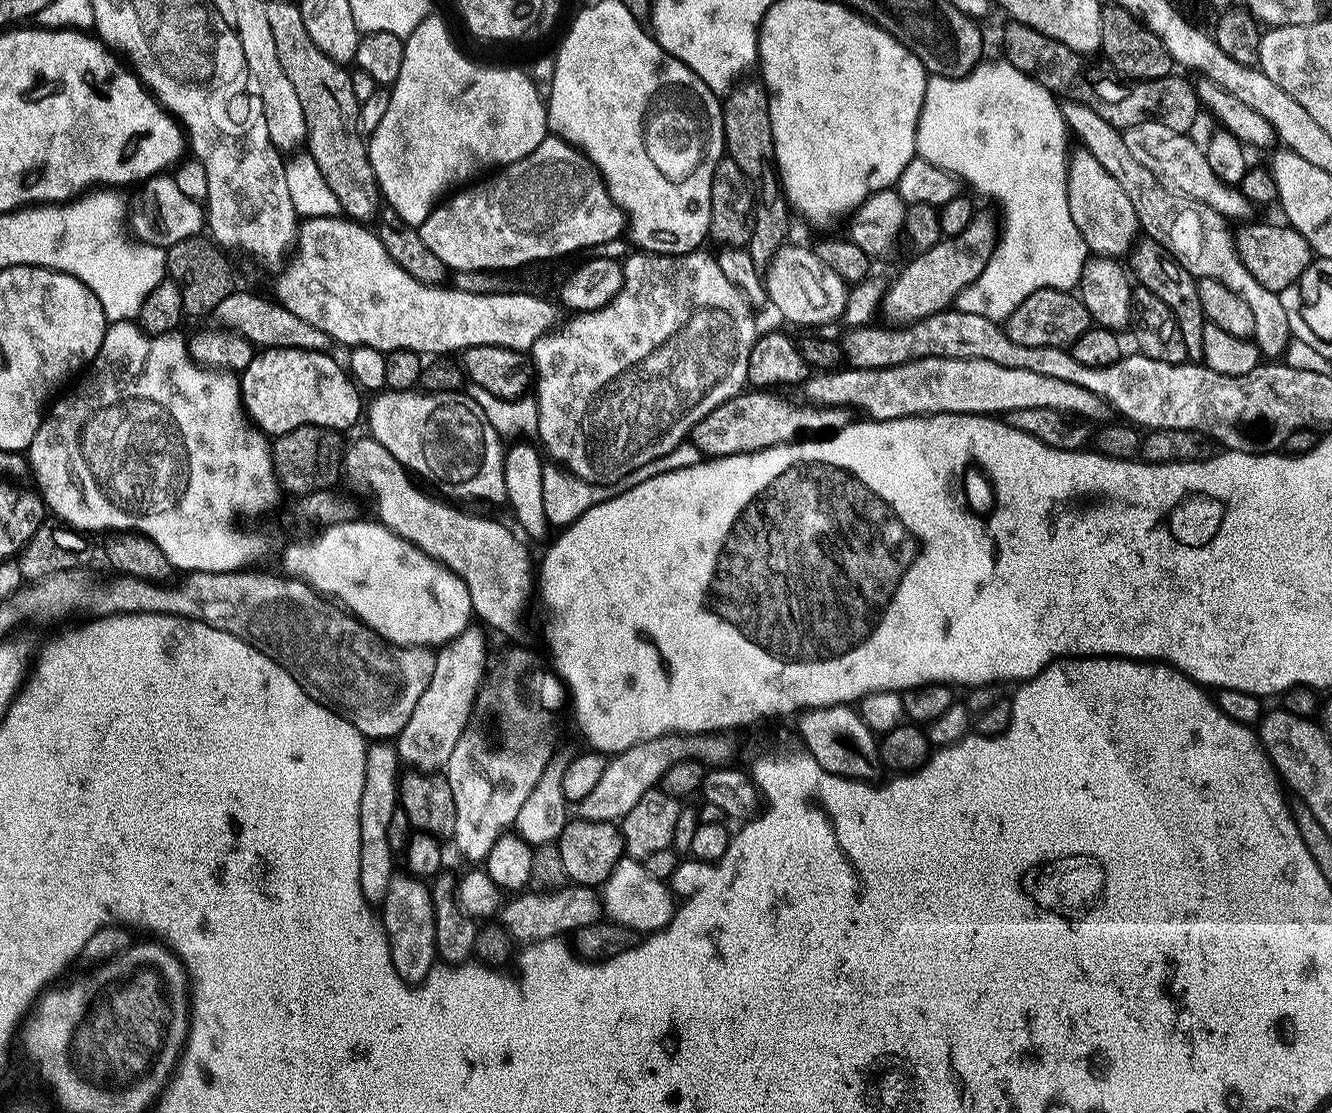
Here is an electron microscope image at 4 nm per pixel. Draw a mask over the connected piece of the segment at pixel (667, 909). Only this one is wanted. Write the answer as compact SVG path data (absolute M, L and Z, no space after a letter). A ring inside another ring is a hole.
M639 860L620 861L612 877L602 885L602 912L611 923L643 934L655 934L663 932L676 919L678 900L665 881L663 884L644 868L647 867Z

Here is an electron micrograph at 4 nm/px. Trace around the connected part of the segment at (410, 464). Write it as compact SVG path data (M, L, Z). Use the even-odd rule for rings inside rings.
M384 390L373 400L376 401L371 401L366 412L366 424L368 420L372 427L371 439L386 446L413 477L429 480L434 487L453 496L448 497L453 501L485 500L502 505L507 501L505 441L488 424L482 406L471 395L463 391L425 395L420 390Z

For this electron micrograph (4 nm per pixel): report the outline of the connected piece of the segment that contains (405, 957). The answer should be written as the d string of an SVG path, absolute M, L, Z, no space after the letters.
M400 874L389 886L382 911L382 927L388 933L394 970L407 984L423 985L425 978L437 967L436 954L436 901L431 887L415 876Z

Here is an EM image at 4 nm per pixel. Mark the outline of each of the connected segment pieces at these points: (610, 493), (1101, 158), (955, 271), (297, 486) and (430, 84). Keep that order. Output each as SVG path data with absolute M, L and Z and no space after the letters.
M691 442L684 443L673 454L668 454L664 458L652 462L649 466L644 466L636 470L634 474L628 475L617 483L614 488L607 485L596 485L578 479L559 468L557 465L548 464L543 472L543 512L551 527L563 530L572 525L578 518L585 516L594 506L600 505L604 501L612 500L617 493L629 492L635 486L640 486L644 482L653 481L654 478L662 477L664 474L674 473L680 469L688 469L703 463L704 455L699 447Z
M1071 102L1063 105L1064 120L1073 133L1080 135L1083 147L1098 162L1112 178L1117 179L1122 190L1129 195L1130 202L1139 218L1141 231L1147 239L1160 243L1161 246L1199 281L1216 280L1227 286L1230 291L1244 298L1255 317L1254 342L1261 353L1270 360L1281 359L1293 339L1290 321L1282 305L1279 293L1267 290L1251 274L1249 268L1242 262L1240 252L1236 248L1233 227L1227 217L1224 217L1205 203L1178 195L1166 190L1164 184L1158 182L1154 174L1140 162L1135 161L1125 144L1123 133L1110 126L1106 118L1098 118L1094 110L1084 104Z
M977 215L972 225L962 234L944 238L929 252L917 255L912 265L891 281L891 287L885 295L882 316L892 326L911 326L949 311L956 299L968 289L990 266L990 258L998 243L998 224L988 216Z
M299 428L285 436L275 437L272 444L272 461L276 467L276 477L280 479L281 489L285 493L293 492L296 498L331 489L340 472L342 476L345 451L345 437L329 428Z
M436 14L429 16L427 20L422 22L422 26L418 26L418 30L414 30L412 36L407 37L404 46L404 57L402 58L402 70L398 74L398 82L391 89L390 110L387 111L386 118L382 119L382 124L378 130L370 136L368 145L370 162L374 166L374 174L380 183L381 197L386 201L387 207L391 211L400 215L402 222L406 222L411 228L417 230L426 222L426 218L430 218L430 214L441 201L457 186L467 185L469 182L475 181L493 170L503 170L512 164L522 162L522 158L534 154L534 150L538 150L538 146L542 146L542 142L547 140L550 135L548 131L548 106L545 97L541 96L540 91L534 86L531 75L527 71L519 72L516 68L479 68L474 61L467 60L456 49L456 44L452 41L451 34L448 33L447 22L439 20L438 16Z

